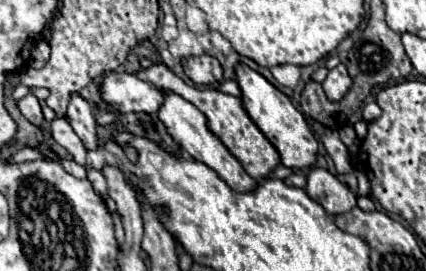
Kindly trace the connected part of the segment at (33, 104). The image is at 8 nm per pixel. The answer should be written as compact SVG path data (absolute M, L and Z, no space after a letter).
M27 94L25 98L21 98L21 100L17 102L17 106L19 106L21 114L23 114L31 124L41 126L41 122L43 122L43 114L41 114L39 100L37 100L33 94Z

